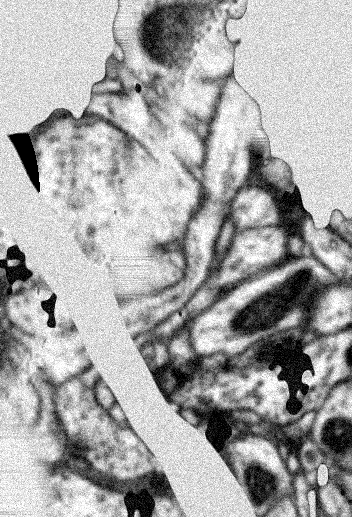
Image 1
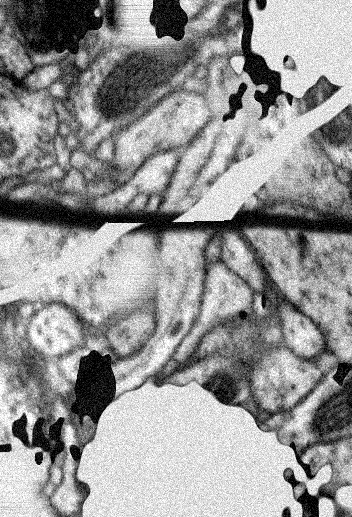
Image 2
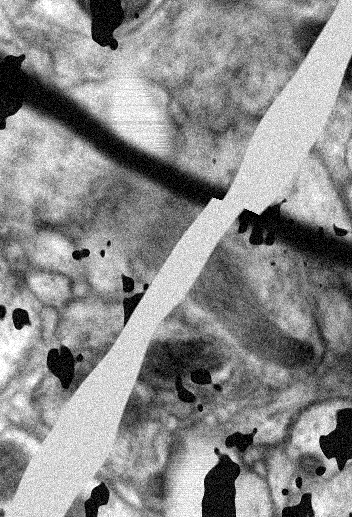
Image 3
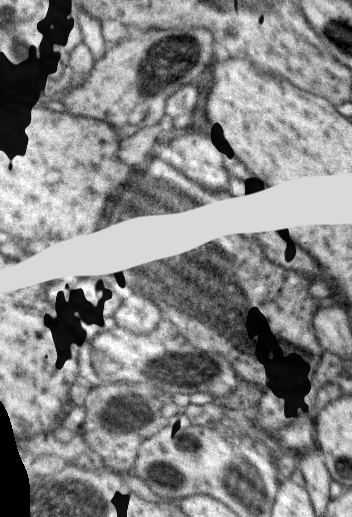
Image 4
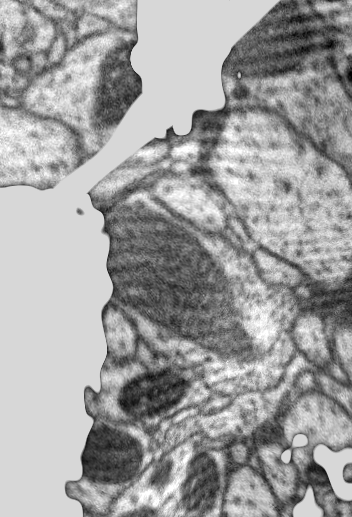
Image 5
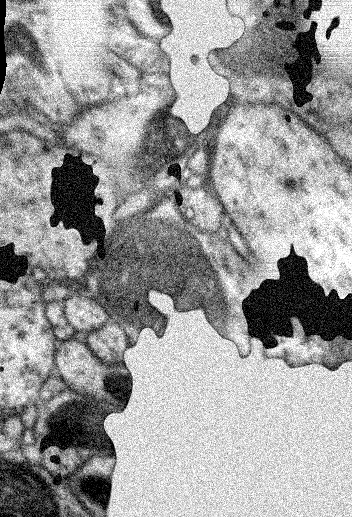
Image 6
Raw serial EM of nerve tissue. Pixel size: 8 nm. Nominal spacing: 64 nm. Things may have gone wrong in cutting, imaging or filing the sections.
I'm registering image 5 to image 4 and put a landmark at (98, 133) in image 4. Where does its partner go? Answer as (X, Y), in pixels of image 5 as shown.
(63, 140)

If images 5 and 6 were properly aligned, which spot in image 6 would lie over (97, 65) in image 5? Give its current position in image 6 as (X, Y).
(152, 116)

